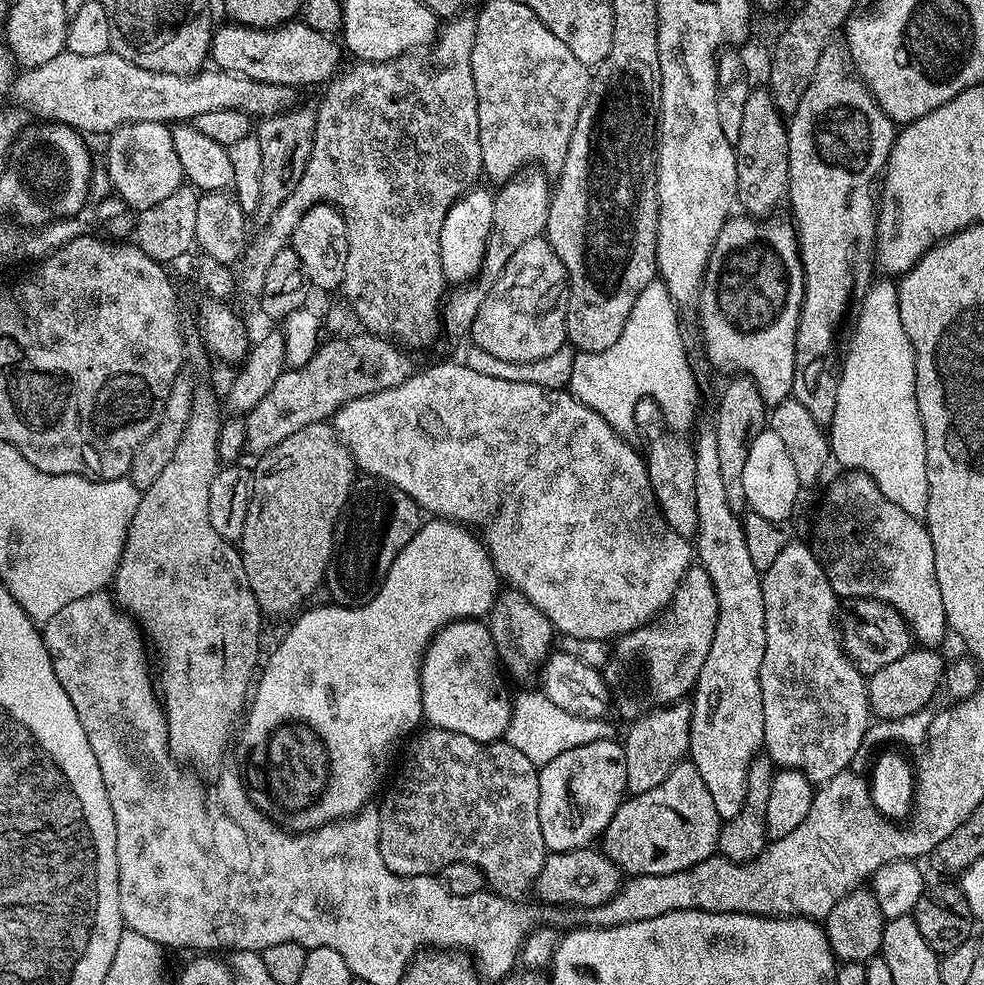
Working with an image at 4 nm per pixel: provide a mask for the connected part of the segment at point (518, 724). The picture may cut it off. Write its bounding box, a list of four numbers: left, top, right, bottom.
[506,691,613,766]

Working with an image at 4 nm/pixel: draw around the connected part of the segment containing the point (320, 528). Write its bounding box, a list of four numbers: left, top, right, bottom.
[238,422,358,612]

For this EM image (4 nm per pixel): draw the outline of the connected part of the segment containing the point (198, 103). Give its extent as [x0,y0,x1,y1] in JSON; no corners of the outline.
[10,50,297,134]

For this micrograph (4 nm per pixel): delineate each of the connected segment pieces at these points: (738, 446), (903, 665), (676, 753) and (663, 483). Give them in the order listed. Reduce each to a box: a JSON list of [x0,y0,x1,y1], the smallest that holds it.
[[714,374,766,513],[867,646,946,720],[622,702,691,793],[646,430,698,537]]

